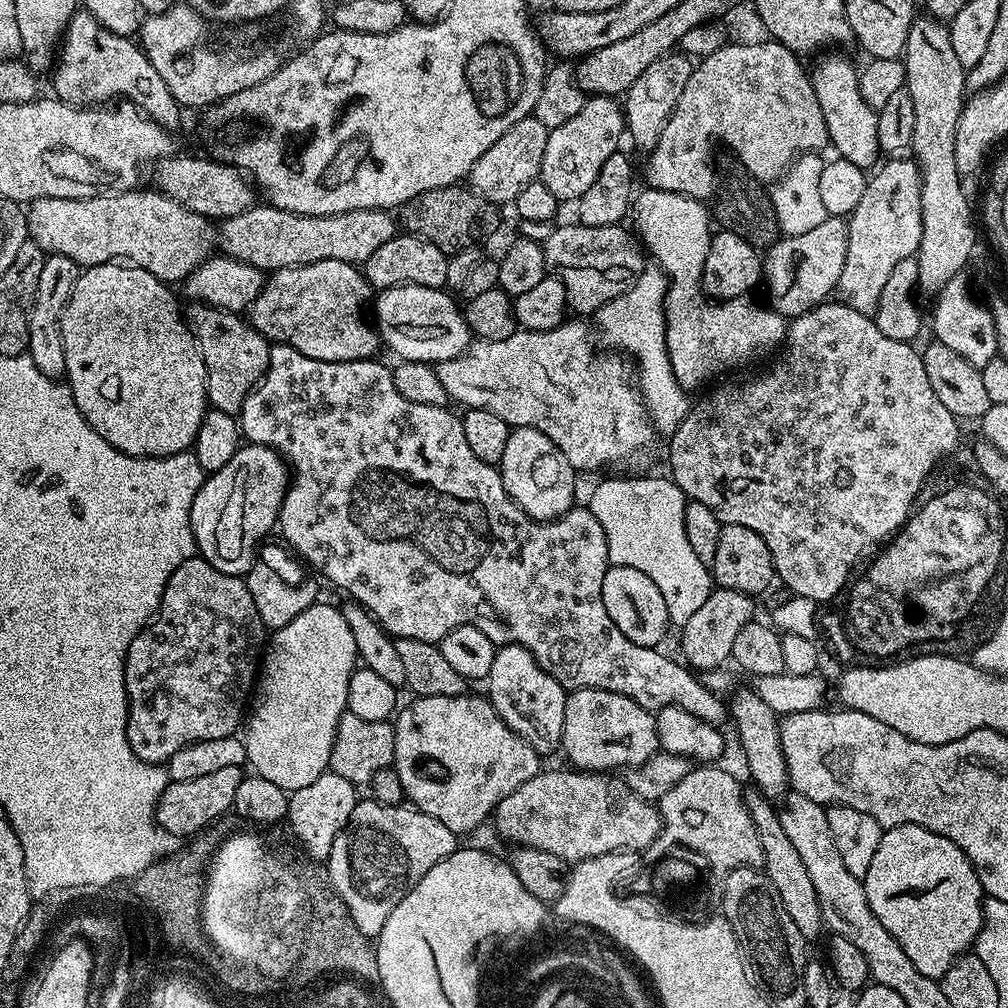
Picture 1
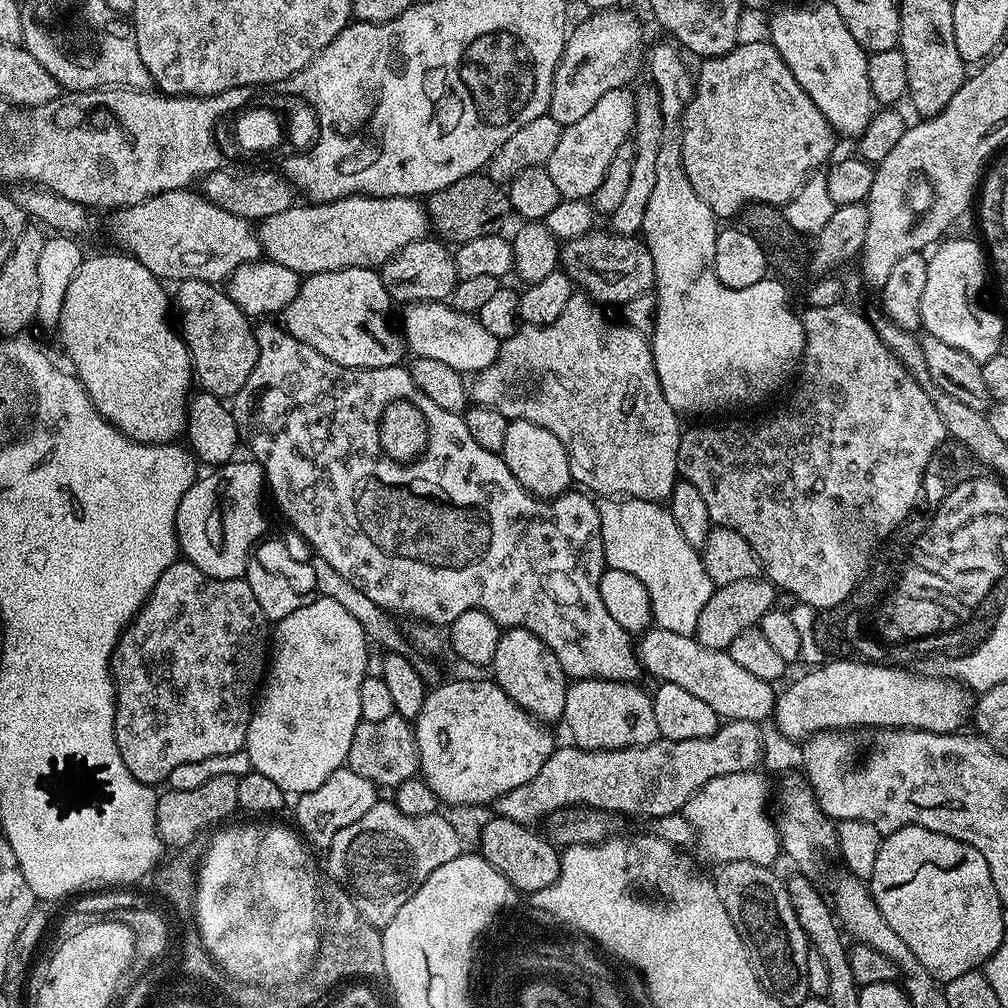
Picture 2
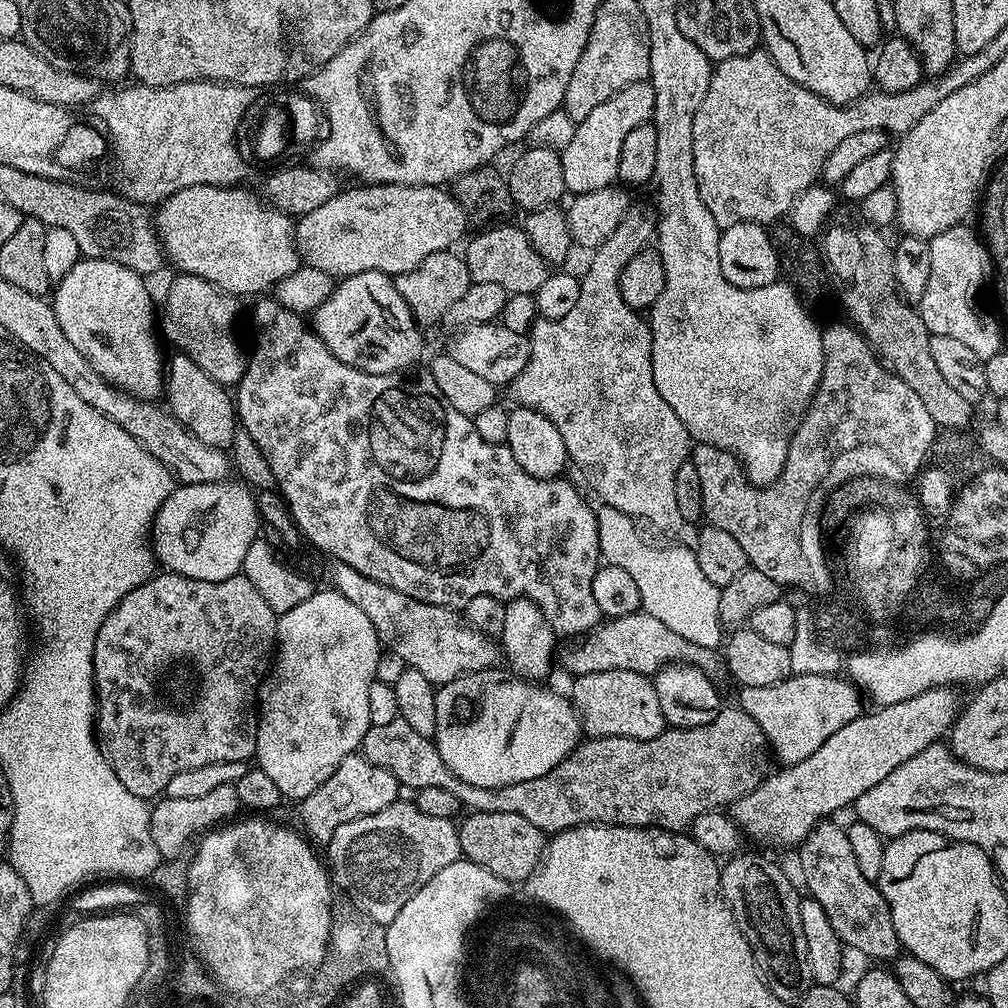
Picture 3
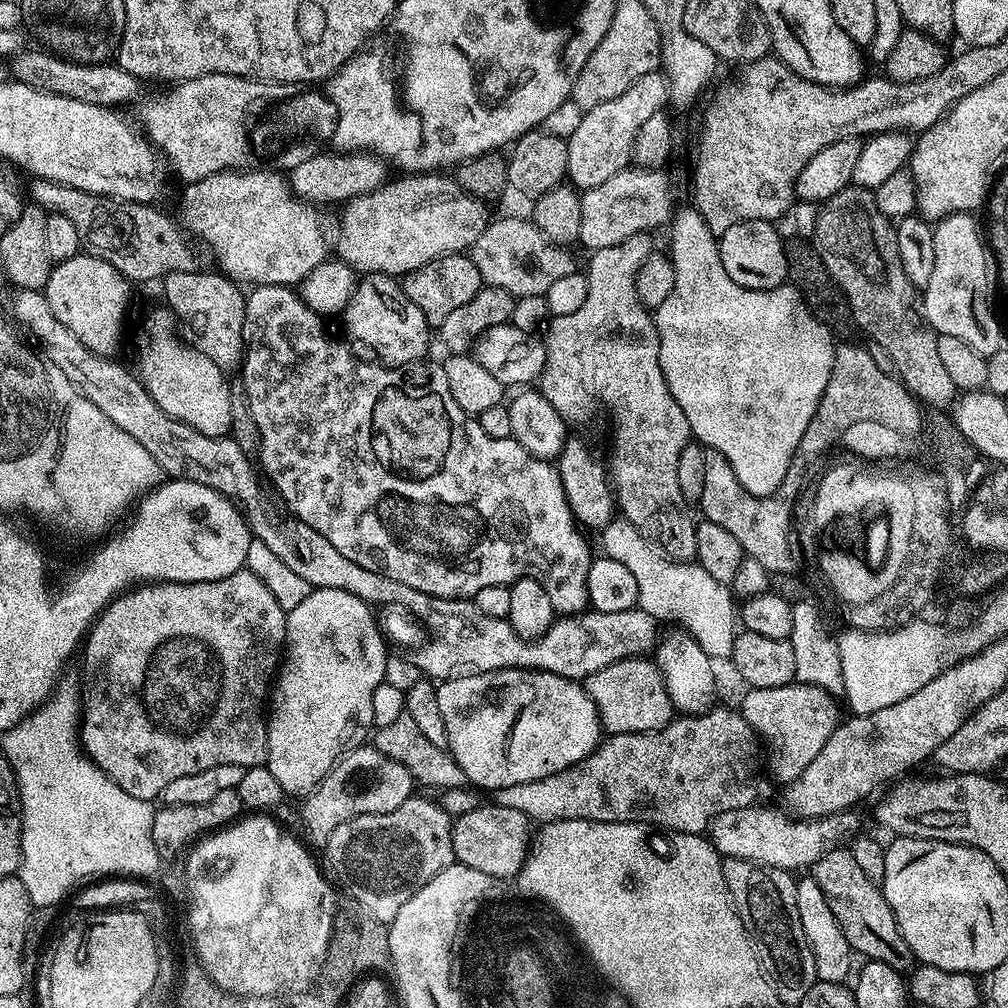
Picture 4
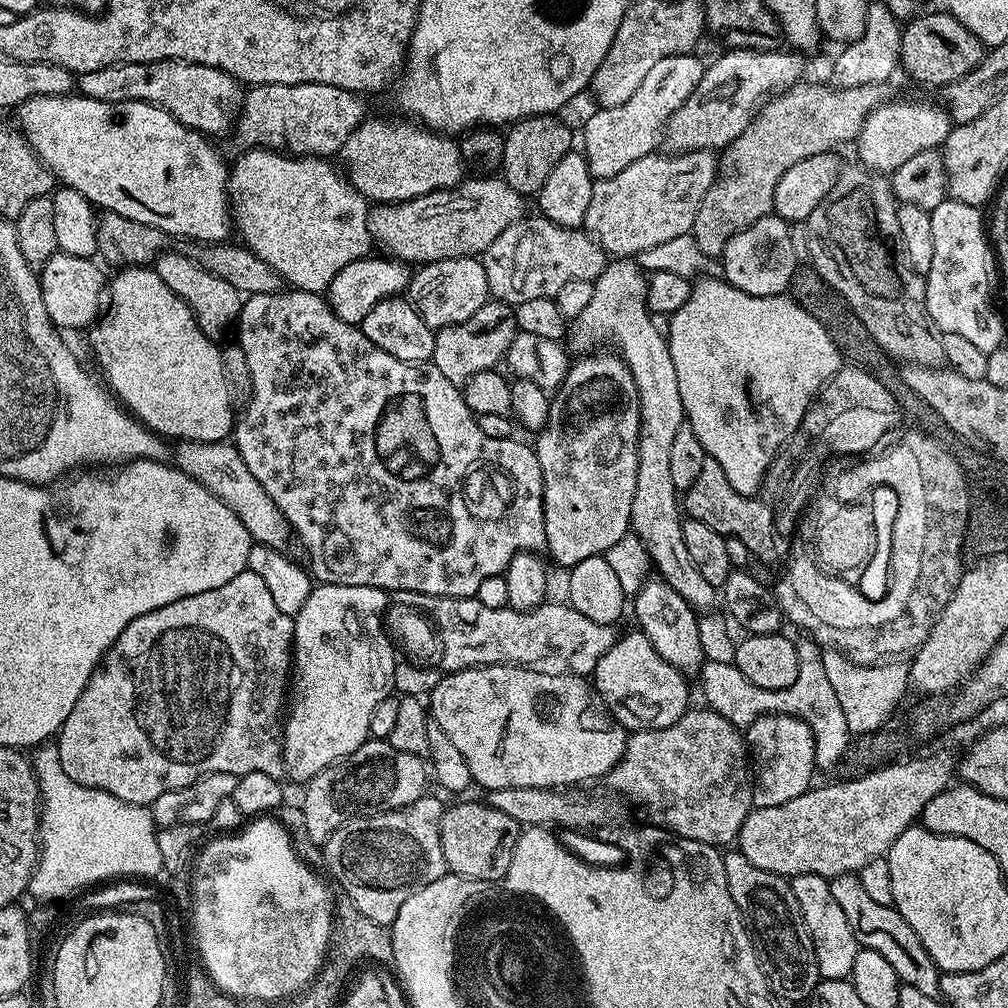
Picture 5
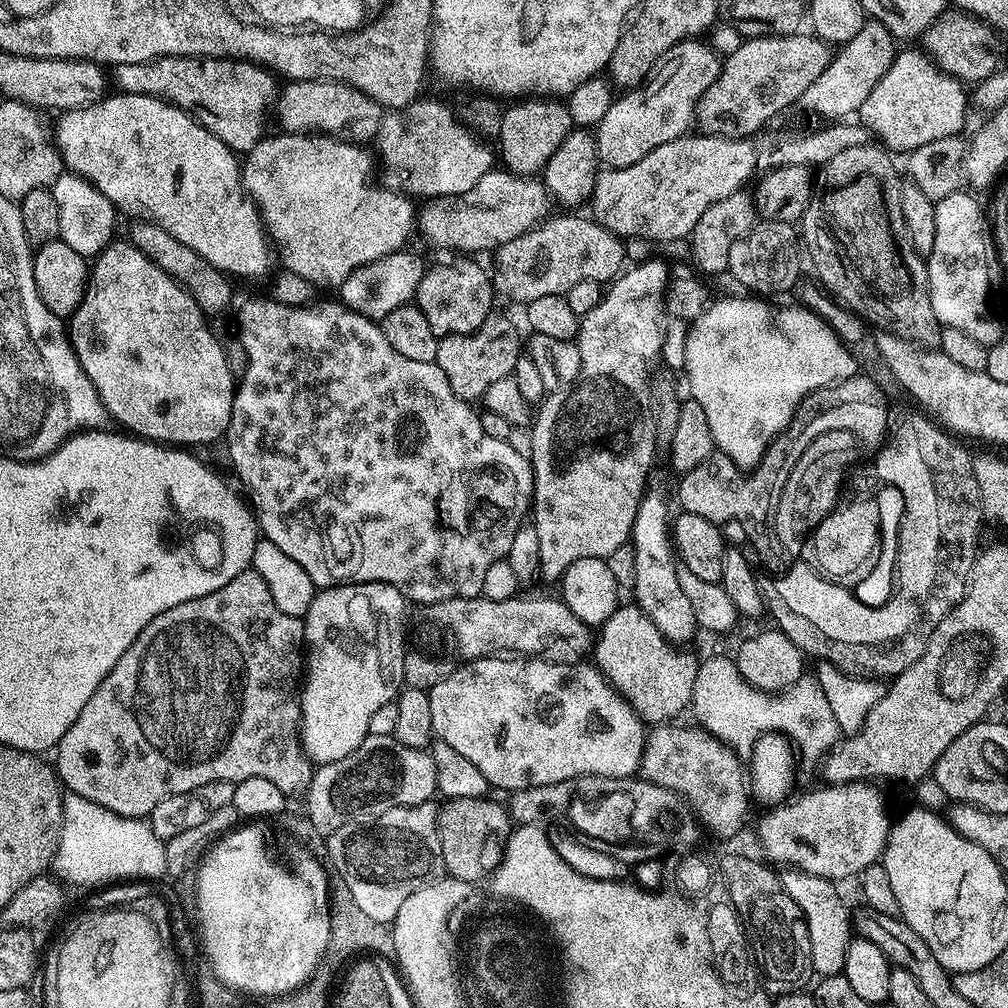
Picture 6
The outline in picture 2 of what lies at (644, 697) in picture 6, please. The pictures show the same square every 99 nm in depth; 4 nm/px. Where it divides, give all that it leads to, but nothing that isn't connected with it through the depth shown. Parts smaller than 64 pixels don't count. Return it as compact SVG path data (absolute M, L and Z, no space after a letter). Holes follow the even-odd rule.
M577 680L569 683L566 694L566 710L562 721L572 735L571 743L586 750L614 750L615 748L637 748L653 744L661 739L658 721L654 718L651 695L640 689L639 683L614 682L613 680Z

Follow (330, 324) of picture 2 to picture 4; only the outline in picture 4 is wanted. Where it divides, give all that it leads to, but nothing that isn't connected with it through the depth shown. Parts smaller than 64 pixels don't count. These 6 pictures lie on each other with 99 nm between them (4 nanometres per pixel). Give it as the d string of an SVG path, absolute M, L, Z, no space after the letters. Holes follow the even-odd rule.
M377 272L365 275L357 283L350 302L344 308L343 320L345 332L343 335L346 337L347 343L369 362L390 368L404 368L423 361L427 357L424 355L428 352L428 331L430 331L428 320L422 314L422 310L418 310L418 306L414 306L414 302L410 302L406 298L403 287L393 277L383 276Z

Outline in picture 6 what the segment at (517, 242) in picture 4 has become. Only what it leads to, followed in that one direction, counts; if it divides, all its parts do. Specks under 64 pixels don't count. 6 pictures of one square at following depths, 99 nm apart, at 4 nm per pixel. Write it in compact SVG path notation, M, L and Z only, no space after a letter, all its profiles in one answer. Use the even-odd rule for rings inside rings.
M587 215L584 216L558 216L554 220L545 219L526 234L514 238L514 242L506 242L501 248L495 249L496 269L493 267L490 272L495 291L499 295L501 292L502 295L517 300L520 306L526 306L534 298L543 298L546 294L563 296L570 290L570 286L575 286L577 282L615 280L625 267L625 241Z

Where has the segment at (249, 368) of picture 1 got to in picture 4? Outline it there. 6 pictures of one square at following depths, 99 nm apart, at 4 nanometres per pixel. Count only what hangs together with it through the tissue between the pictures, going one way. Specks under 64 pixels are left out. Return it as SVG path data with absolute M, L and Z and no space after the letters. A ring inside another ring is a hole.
M212 271L169 272L162 280L163 303L171 308L183 327L184 324L188 327L187 335L193 348L206 354L206 358L210 358L210 362L219 368L231 370L243 361L246 351L246 296L237 281L229 280L219 271Z

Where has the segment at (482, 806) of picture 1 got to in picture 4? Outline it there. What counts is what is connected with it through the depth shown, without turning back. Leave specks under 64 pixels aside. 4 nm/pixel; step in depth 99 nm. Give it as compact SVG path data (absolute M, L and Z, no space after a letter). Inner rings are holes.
M503 668L466 678L441 680L436 684L436 693L438 711L442 713L442 722L446 726L447 751L458 762L469 785L495 790L558 774L590 755L602 740L600 715L588 697L587 687L553 672Z

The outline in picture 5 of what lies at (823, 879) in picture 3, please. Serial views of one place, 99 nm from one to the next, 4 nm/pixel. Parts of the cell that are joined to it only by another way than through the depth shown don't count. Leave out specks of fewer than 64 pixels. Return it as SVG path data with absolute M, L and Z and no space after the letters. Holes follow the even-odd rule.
M859 875L835 877L831 885L834 899L838 901L838 906L842 906L842 914L846 914L846 922L850 922L850 930L854 930L857 944L882 954L882 958L894 966L894 974L898 974L901 985L909 984L914 986L914 990L922 990L922 994L939 997L941 969L936 967L932 955L924 949L918 934L909 926L906 918L902 918L892 904L874 902L874 898L870 898L870 894L866 894L860 885Z

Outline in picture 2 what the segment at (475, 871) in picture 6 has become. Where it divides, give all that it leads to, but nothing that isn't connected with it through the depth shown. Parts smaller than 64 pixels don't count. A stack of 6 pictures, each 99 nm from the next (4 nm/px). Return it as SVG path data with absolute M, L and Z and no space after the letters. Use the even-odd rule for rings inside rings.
M493 815L492 820L488 820L480 828L480 848L479 855L486 858L486 862L490 862L490 866L494 866L494 870L502 873L506 880L512 883L512 887L517 888L521 894L538 894L542 890L546 890L546 886L550 886L550 882L554 882L554 878L558 878L560 873L560 852L557 845L553 844L547 835L539 836L535 827L527 824L519 824L510 818L502 818Z

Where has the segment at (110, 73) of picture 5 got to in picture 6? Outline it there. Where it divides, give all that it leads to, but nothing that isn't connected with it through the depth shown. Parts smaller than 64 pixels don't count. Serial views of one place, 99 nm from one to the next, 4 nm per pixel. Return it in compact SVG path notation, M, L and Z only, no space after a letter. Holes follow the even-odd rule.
M163 56L157 60L117 64L114 84L120 92L156 96L177 108L190 110L192 117L237 154L251 152L266 135L268 111L278 100L277 77L250 60L215 56Z

